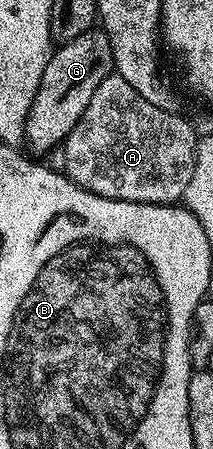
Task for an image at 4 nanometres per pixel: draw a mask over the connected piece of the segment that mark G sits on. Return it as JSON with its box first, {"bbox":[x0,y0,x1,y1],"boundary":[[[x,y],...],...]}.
{"bbox":[23,27,113,153],"boundary":[[[92,27],[89,31],[77,35],[77,39],[62,42],[52,52],[45,67],[45,75],[41,75],[39,90],[23,128],[25,145],[35,153],[58,150],[73,131],[73,127],[77,127],[81,115],[85,115],[85,107],[89,107],[93,91],[101,87],[101,79],[112,76],[112,73],[113,51],[102,28]]]}

